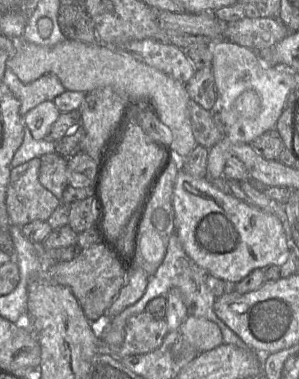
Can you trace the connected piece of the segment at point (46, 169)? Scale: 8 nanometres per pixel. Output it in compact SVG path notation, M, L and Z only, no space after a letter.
M57 152L40 157L39 182L61 202L67 185L67 159Z

